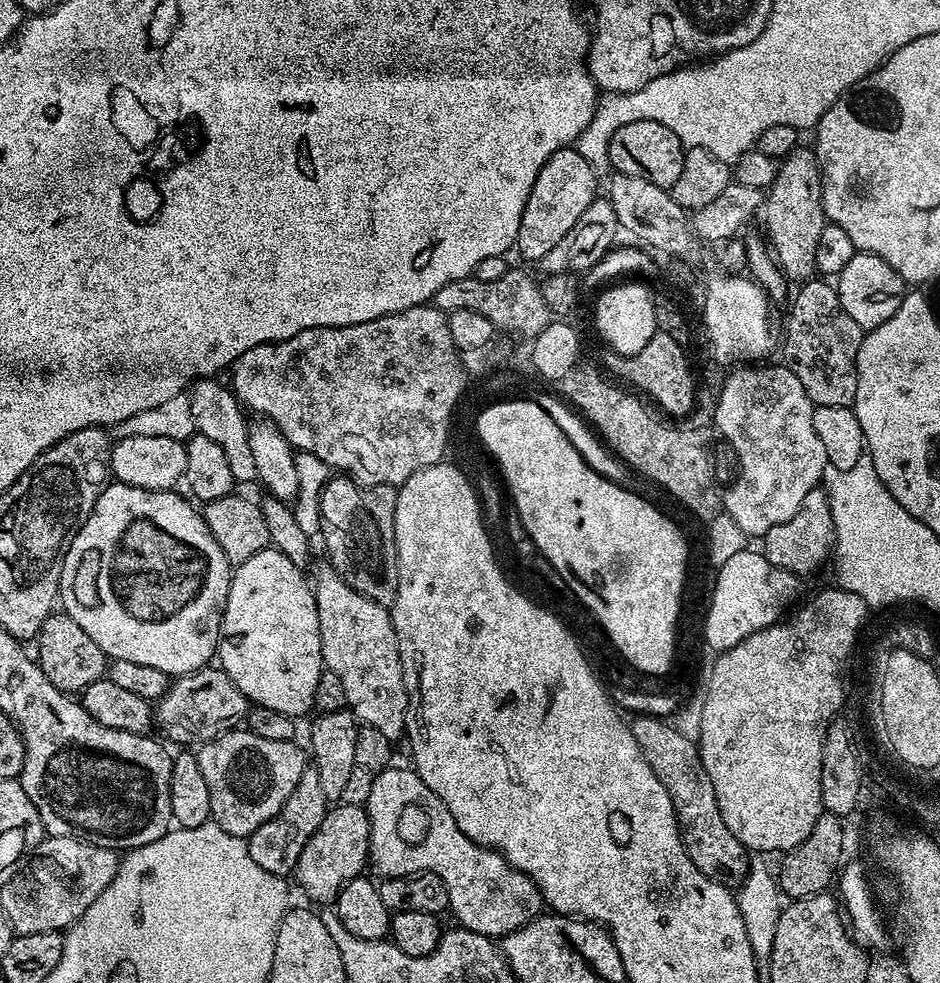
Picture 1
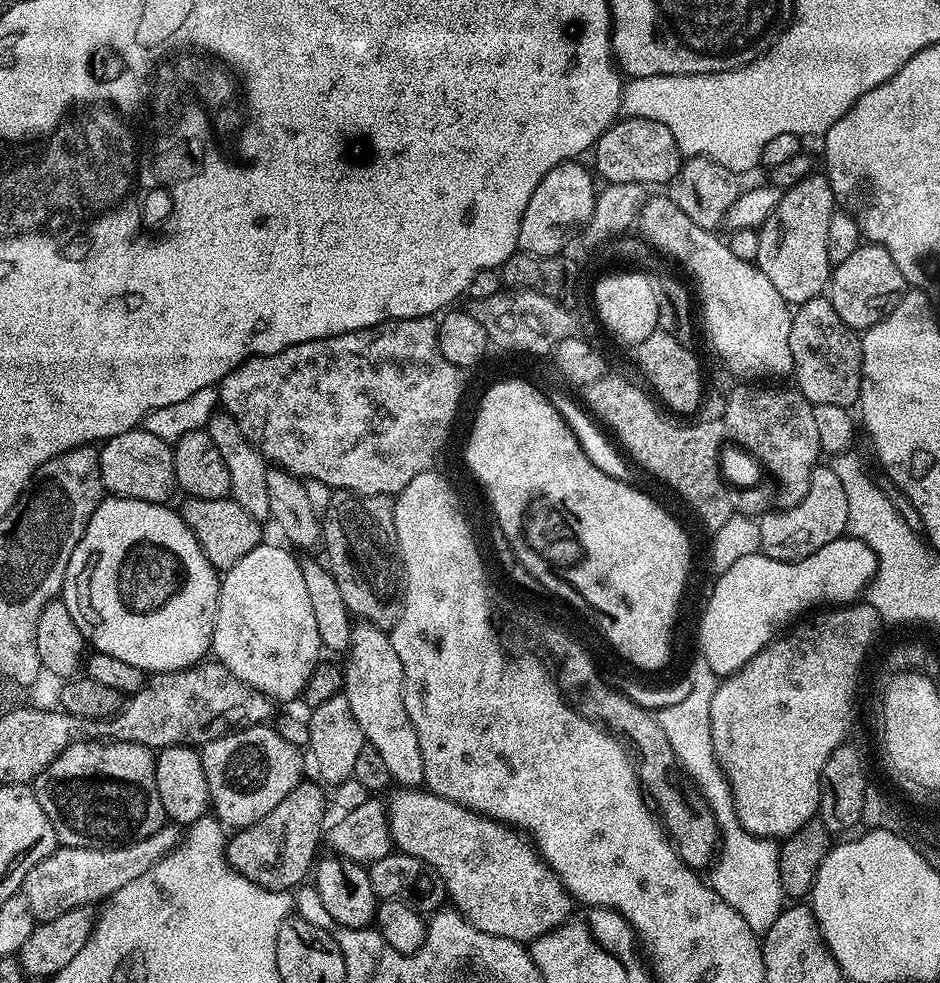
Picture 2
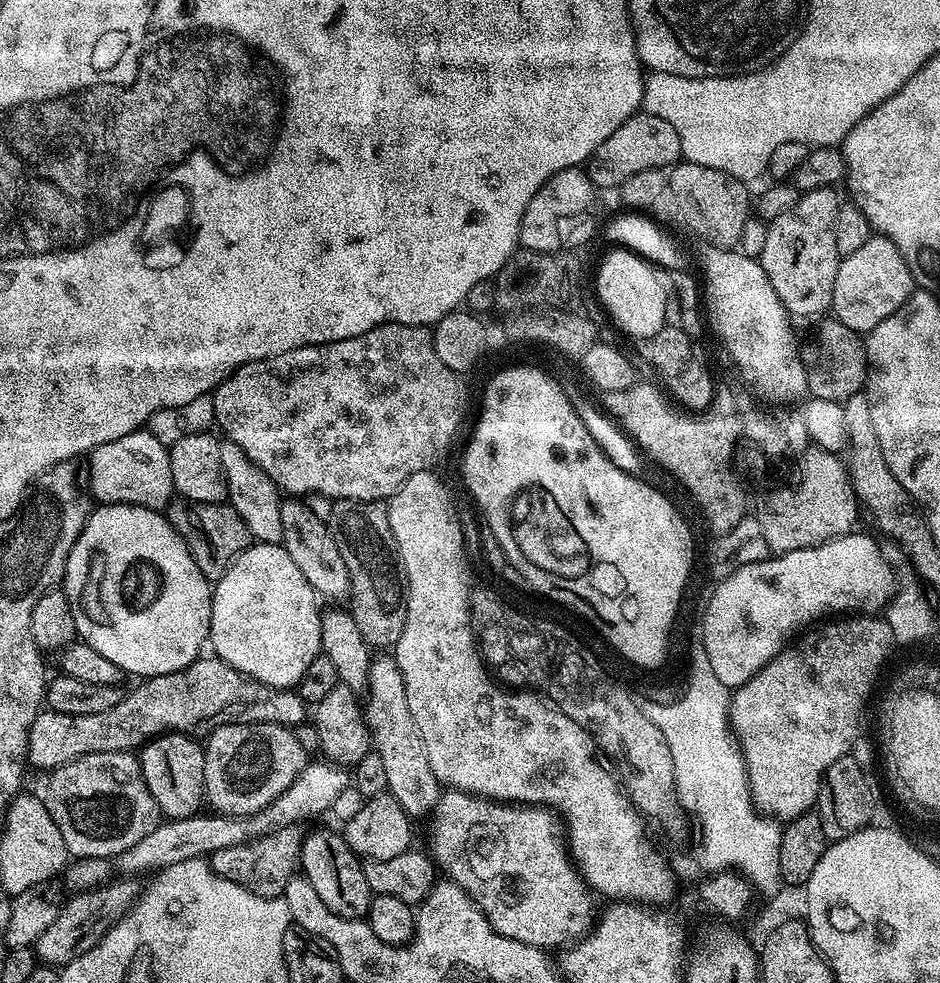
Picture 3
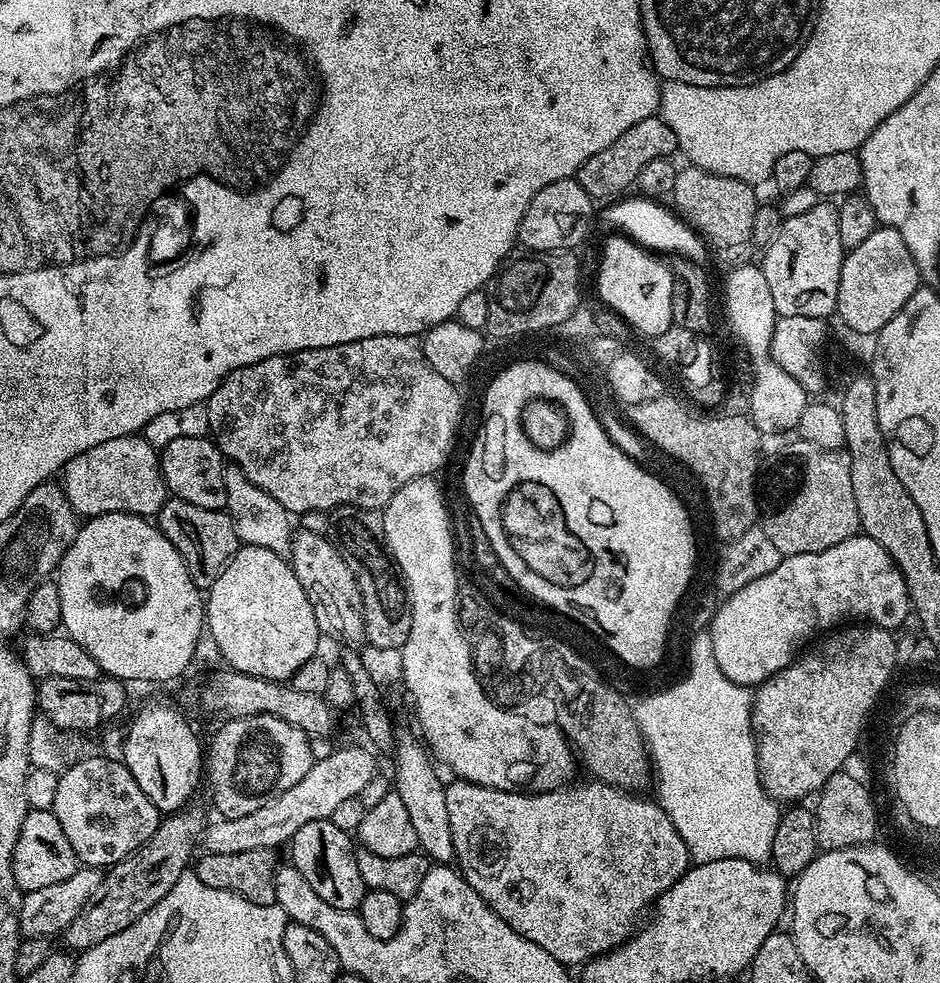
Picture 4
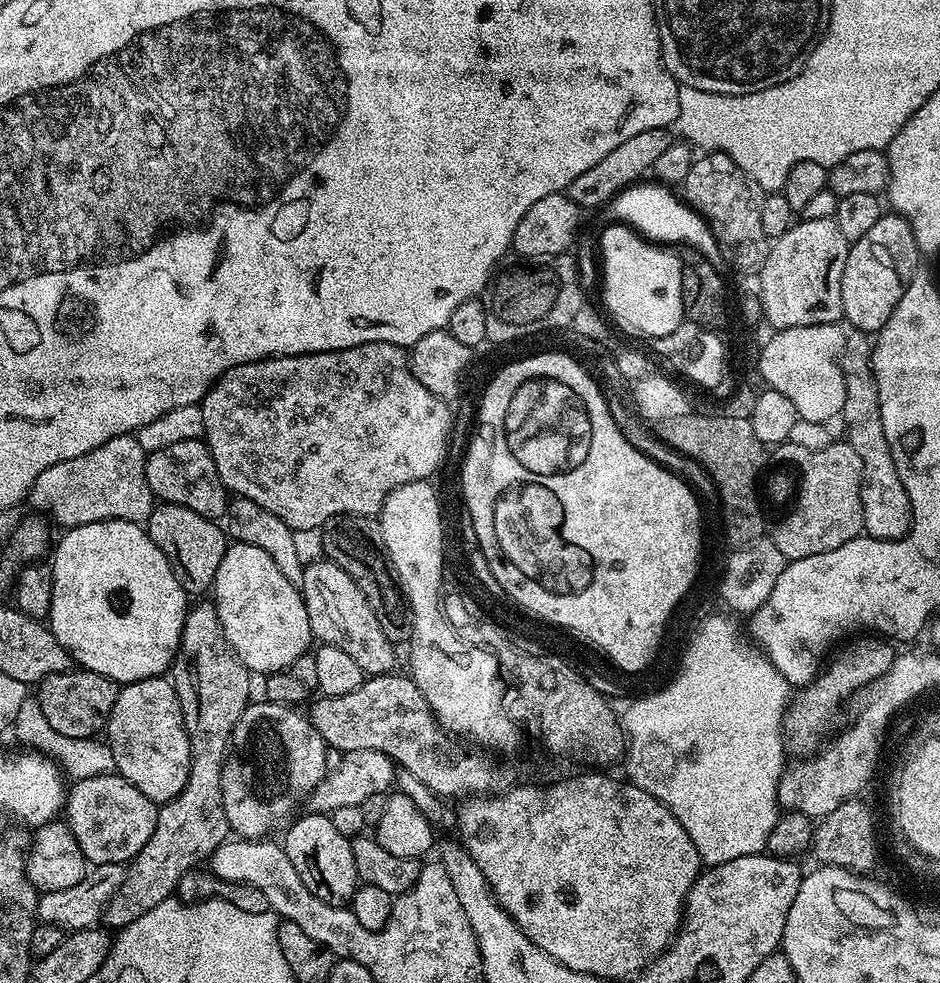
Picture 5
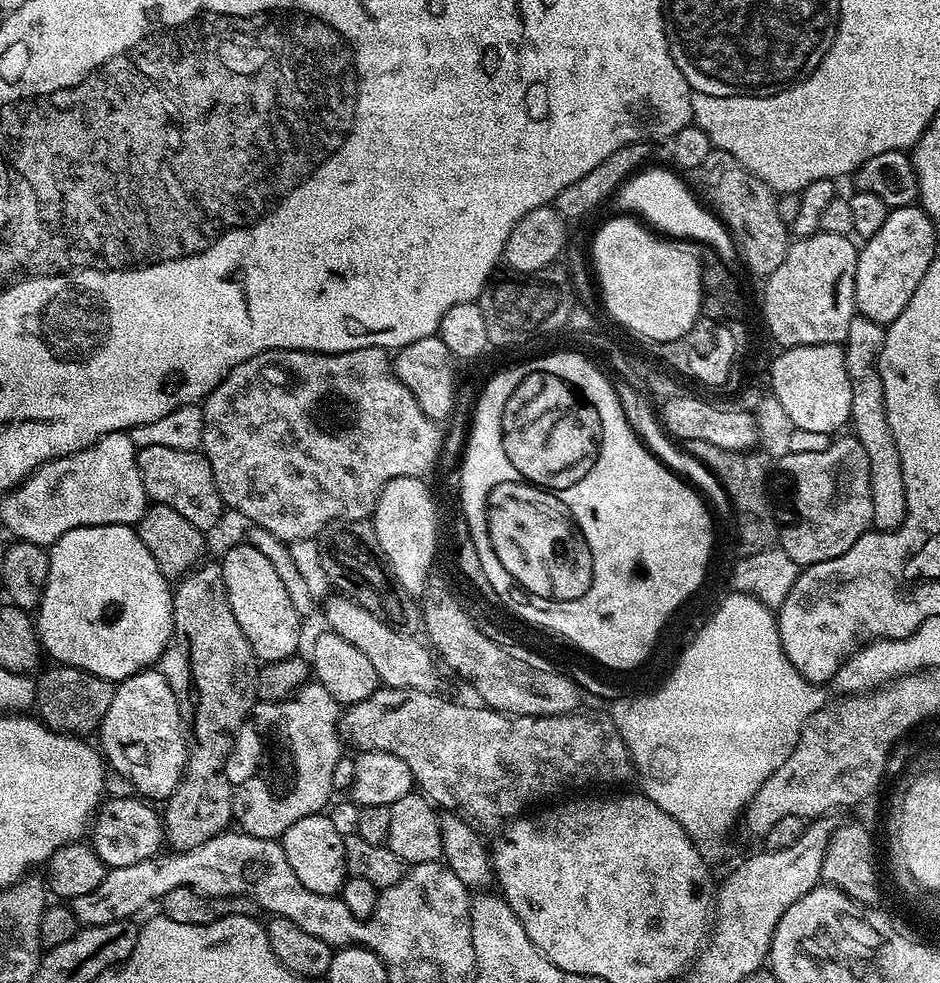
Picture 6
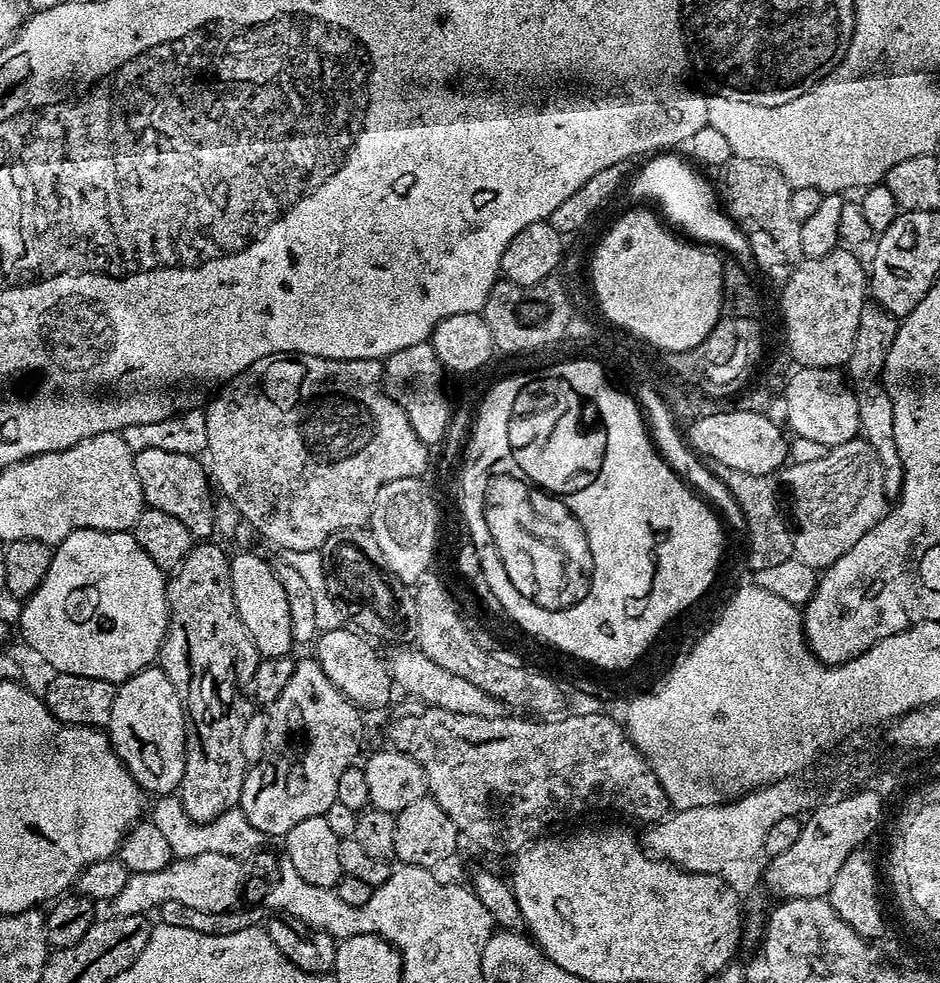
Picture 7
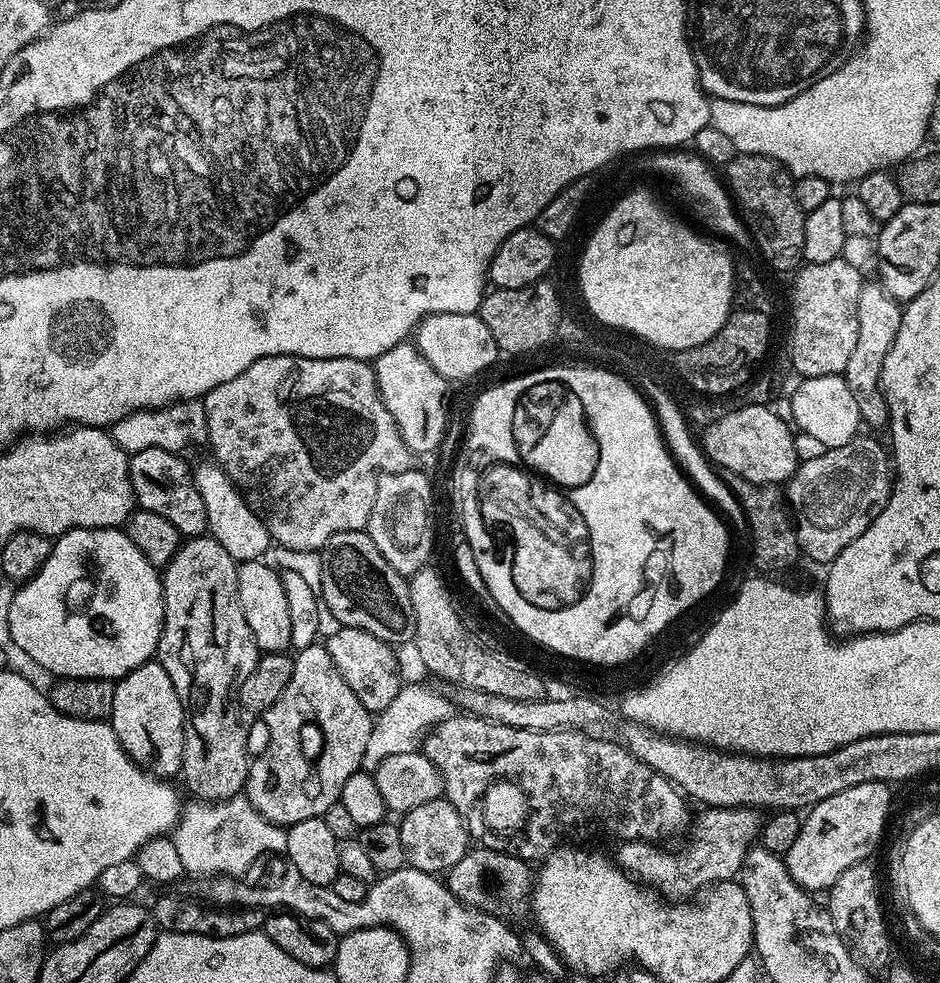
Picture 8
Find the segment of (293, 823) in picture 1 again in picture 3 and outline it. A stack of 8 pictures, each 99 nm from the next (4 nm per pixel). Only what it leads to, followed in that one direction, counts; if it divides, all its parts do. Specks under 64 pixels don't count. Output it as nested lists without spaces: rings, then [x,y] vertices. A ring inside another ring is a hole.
[[[296,826],[275,828],[264,836],[255,836],[252,840],[236,846],[226,846],[212,853],[212,869],[222,878],[242,886],[259,896],[283,897],[286,886],[297,875],[300,868],[300,851],[304,845],[305,833]]]

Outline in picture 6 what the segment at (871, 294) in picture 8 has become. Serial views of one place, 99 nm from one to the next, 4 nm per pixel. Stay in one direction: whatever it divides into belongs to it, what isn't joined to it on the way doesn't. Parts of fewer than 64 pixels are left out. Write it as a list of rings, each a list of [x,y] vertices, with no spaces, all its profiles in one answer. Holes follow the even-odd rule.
[[[856,315],[848,327],[848,338],[844,341],[845,366],[853,384],[853,404],[850,428],[858,442],[870,458],[870,496],[874,498],[874,518],[872,528],[890,532],[904,521],[906,506],[906,486],[902,478],[902,458],[886,418],[886,402],[880,377],[880,351],[884,345],[885,325]]]

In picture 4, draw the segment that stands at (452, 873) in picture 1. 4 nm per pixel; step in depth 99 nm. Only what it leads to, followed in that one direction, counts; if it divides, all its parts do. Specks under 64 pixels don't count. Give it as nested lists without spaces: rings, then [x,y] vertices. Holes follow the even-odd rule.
[[[456,778],[451,781],[453,784],[449,783],[444,790],[446,814],[450,814],[450,834],[454,836],[455,863],[458,865],[460,875],[487,902],[490,910],[494,910],[494,914],[498,914],[498,918],[506,922],[506,926],[513,928],[522,938],[534,942],[534,946],[542,946],[546,954],[554,954],[554,958],[558,958],[558,962],[565,966],[573,966],[572,964],[583,966],[595,956],[602,956],[624,943],[637,931],[641,923],[640,915],[647,908],[649,911],[665,890],[674,886],[674,882],[682,878],[682,874],[690,867],[688,847],[686,842],[682,842],[682,834],[674,830],[674,822],[670,822],[670,818],[655,799],[643,800],[643,795],[633,794],[623,788],[615,788],[612,784],[606,784],[595,778],[589,781],[589,784],[576,782],[571,786],[555,788],[553,792],[523,790],[507,792]]]

